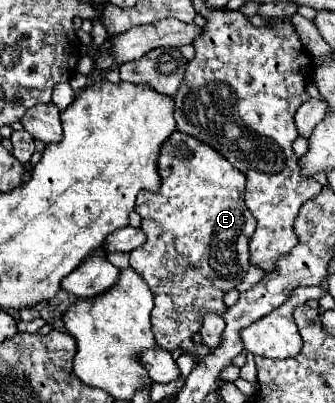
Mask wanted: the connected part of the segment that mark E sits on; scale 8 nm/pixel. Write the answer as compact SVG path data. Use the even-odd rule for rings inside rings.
M185 132L171 136L159 156L159 174L161 188L151 194L143 190L137 196L137 212L143 222L141 228L147 232L147 242L131 252L131 266L143 278L143 282L155 294L155 308L151 312L151 330L159 346L167 352L183 348L197 358L207 354L207 348L197 348L191 342L191 336L201 328L203 316L207 312L223 314L223 294L235 288L249 268L249 238L257 226L257 220L249 214L249 208L243 204L245 182L241 170L235 170L227 158L223 158L211 146L205 146L197 138Z

